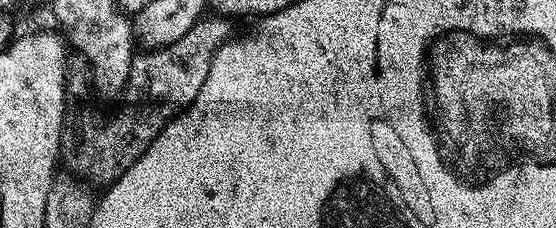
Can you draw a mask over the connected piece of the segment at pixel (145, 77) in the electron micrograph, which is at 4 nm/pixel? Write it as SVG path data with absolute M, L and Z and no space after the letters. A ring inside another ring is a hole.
M204 16L196 26L189 28L189 32L185 32L185 36L181 36L181 40L173 40L173 44L168 46L144 49L144 54L136 53L131 59L131 79L127 81L125 91L125 99L131 106L117 107L115 115L104 122L95 119L95 110L91 107L93 87L89 63L82 56L72 57L67 63L67 112L63 119L63 135L59 141L62 165L67 165L64 167L70 173L86 180L92 187L106 188L113 185L147 151L149 144L153 144L153 140L167 127L167 123L189 109L193 100L197 100L197 92L201 92L201 84L205 84L205 76L209 76L213 56L217 56L219 49L233 37L233 31L227 22L230 21L223 16Z

